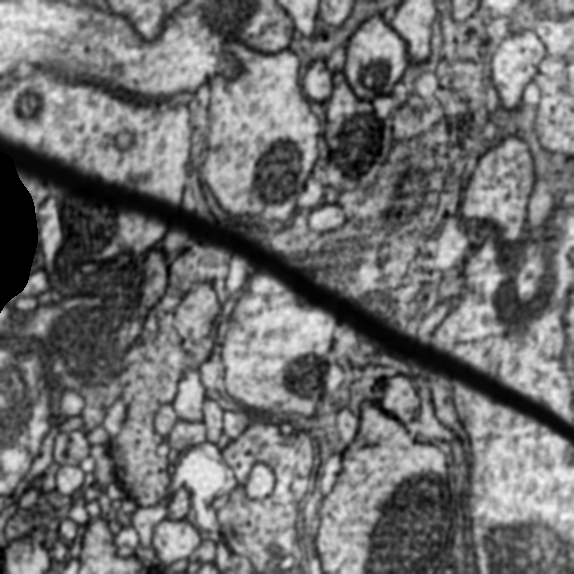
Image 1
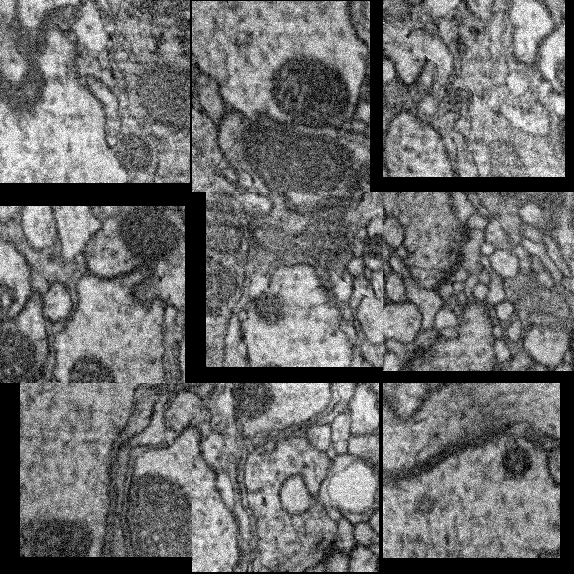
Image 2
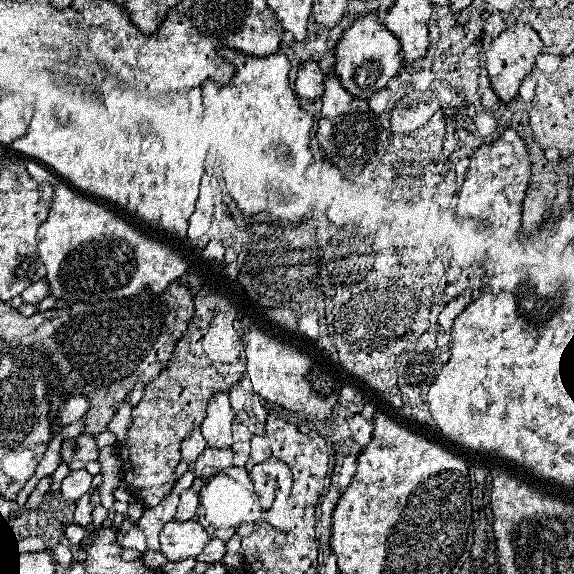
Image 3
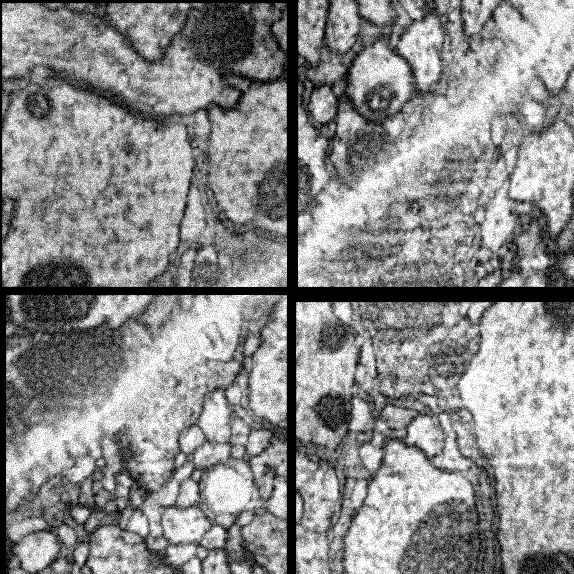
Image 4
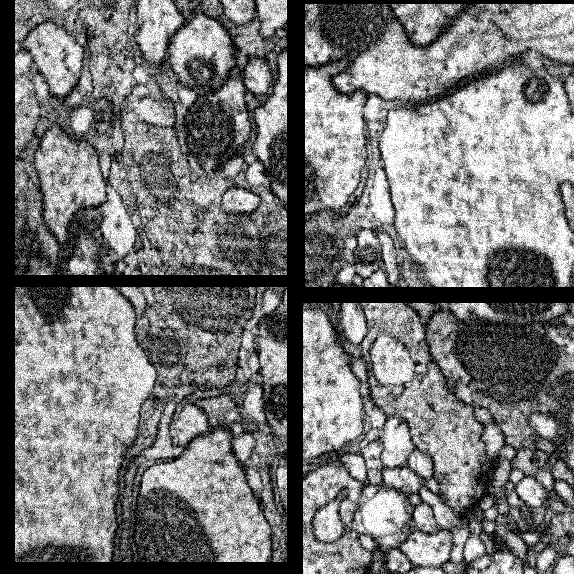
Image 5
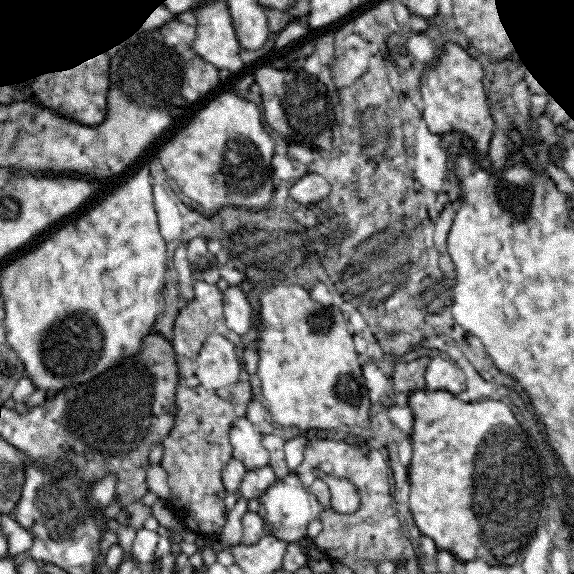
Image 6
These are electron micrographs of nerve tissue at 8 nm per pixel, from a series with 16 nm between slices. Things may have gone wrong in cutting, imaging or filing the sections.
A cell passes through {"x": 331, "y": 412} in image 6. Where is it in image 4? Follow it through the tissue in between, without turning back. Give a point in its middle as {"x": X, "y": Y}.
{"x": 303, "y": 386}

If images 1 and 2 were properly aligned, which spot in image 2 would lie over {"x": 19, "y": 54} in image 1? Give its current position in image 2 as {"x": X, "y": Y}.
{"x": 527, "y": 412}

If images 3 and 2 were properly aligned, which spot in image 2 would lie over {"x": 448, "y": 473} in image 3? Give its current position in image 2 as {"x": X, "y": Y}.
{"x": 150, "y": 478}

